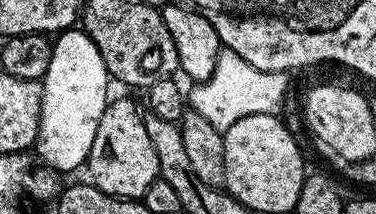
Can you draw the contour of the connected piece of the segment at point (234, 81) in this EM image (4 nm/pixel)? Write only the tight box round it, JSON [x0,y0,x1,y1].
[189,48,288,132]

